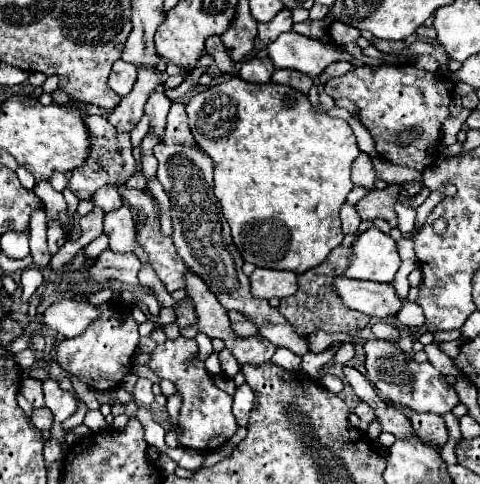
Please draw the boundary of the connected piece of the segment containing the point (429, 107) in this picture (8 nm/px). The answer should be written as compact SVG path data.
M404 64L404 66L356 66L354 70L346 72L340 78L332 78L326 82L324 92L328 96L332 96L334 100L338 98L348 98L358 106L358 118L364 124L364 128L372 134L374 144L376 144L376 152L386 160L392 162L396 166L406 166L412 170L426 170L430 164L434 164L434 160L438 158L438 146L440 146L440 128L442 122L450 116L448 112L448 104L450 104L450 96L454 94L454 86L452 82L440 74L440 72L426 72L426 70L418 70L412 64Z

